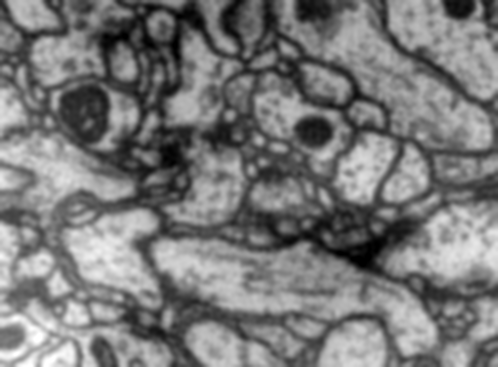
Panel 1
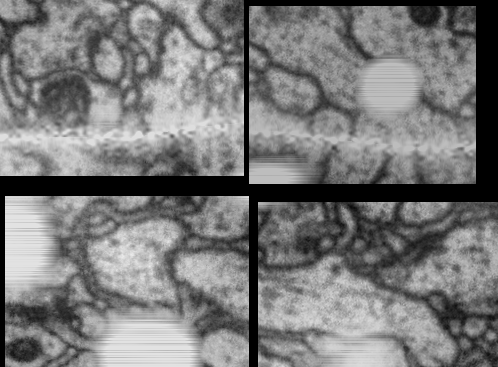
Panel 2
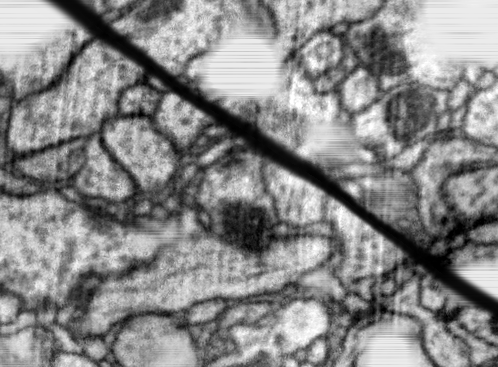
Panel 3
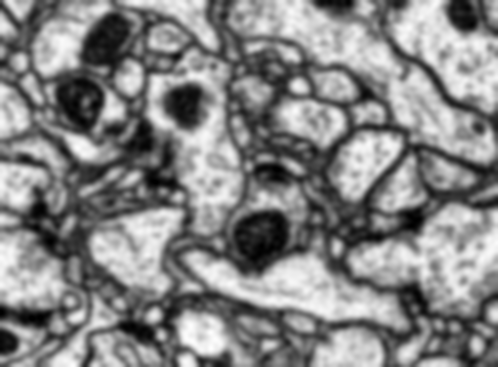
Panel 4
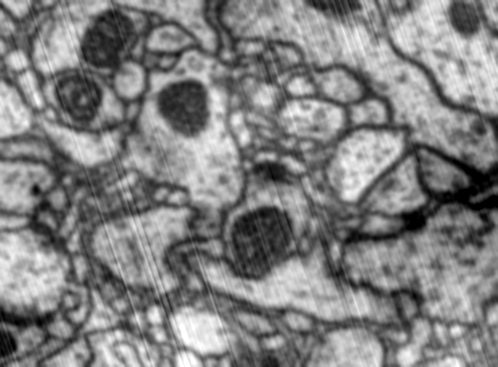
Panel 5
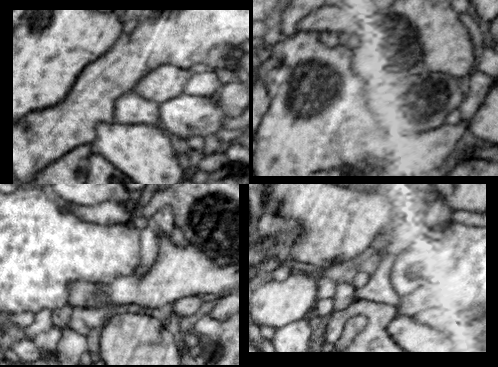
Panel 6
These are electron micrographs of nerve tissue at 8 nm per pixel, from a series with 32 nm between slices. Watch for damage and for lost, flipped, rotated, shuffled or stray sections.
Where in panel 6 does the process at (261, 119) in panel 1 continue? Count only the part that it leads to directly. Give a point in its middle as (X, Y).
(189, 115)

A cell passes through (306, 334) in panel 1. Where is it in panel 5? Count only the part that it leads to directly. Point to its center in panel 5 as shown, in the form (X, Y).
(300, 323)

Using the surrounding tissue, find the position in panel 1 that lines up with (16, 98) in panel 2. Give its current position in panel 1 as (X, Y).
(34, 105)

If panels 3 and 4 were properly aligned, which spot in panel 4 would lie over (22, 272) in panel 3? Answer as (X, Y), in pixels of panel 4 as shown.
(479, 278)

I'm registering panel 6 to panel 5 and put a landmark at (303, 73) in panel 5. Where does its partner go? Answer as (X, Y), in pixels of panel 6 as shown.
(202, 71)

